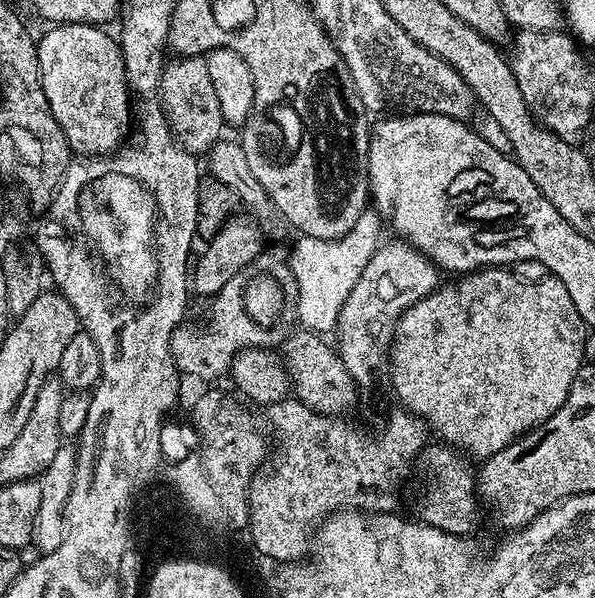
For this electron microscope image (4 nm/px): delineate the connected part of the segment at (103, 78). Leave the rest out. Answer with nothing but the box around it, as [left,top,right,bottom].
[36,24,132,158]

